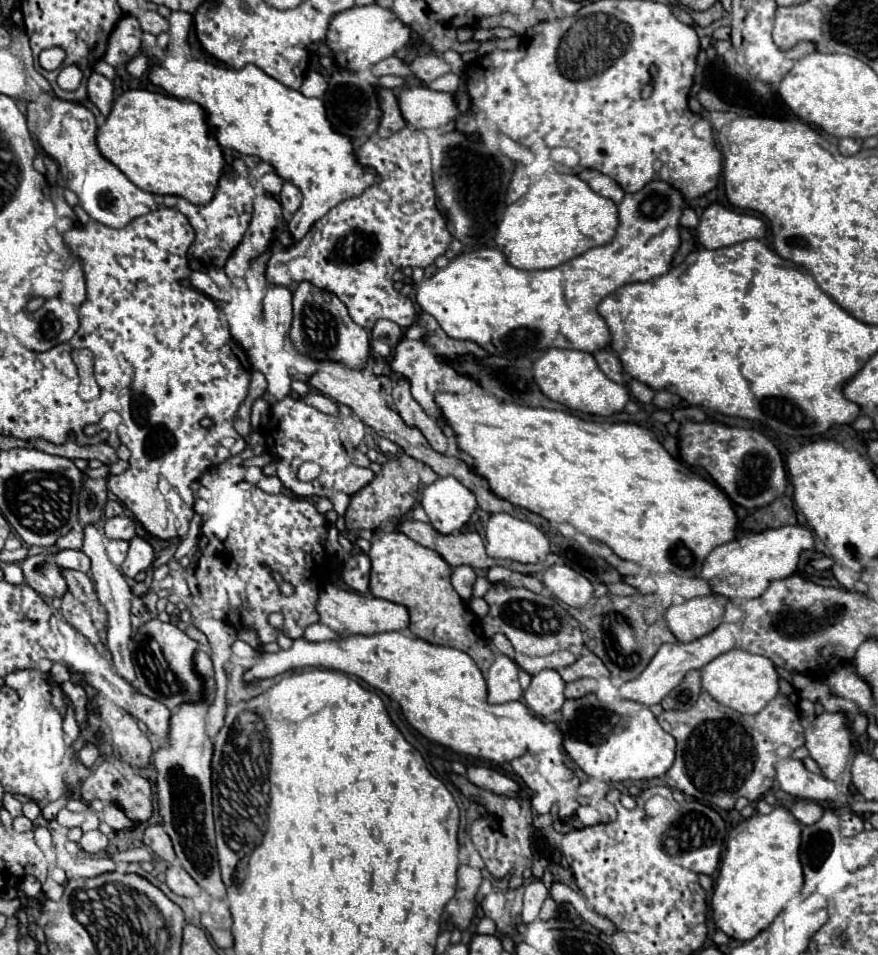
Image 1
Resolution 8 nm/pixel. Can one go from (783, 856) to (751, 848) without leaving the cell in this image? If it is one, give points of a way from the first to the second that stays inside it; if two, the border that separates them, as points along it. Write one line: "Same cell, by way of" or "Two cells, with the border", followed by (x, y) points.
Same cell, by way of (765, 851)

